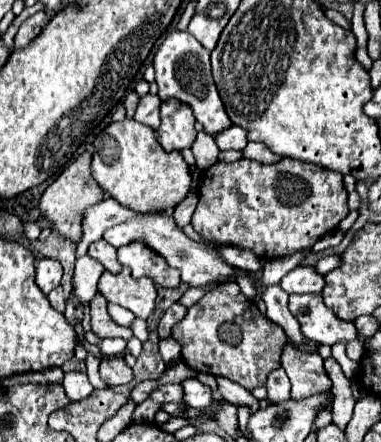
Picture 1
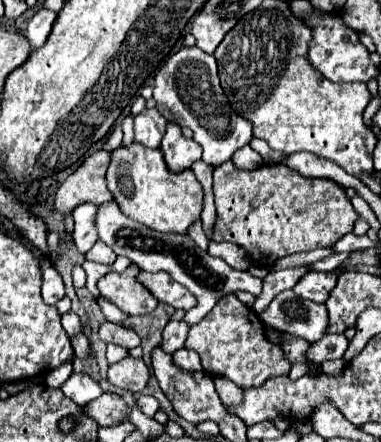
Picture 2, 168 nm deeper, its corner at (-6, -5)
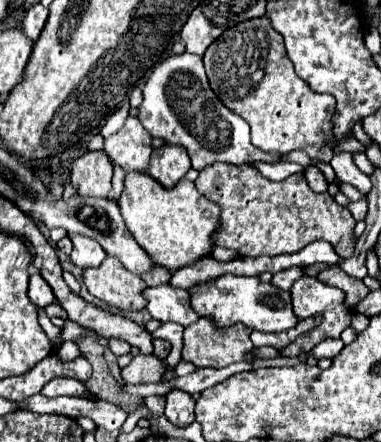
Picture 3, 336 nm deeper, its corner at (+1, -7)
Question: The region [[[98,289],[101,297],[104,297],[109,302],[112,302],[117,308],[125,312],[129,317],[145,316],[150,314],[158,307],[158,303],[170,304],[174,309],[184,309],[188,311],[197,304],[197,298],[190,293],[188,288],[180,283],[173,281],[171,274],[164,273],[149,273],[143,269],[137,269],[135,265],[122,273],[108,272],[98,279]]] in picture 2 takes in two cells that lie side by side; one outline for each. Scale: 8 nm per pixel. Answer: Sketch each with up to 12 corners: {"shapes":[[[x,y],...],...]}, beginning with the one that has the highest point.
{"shapes":[[[137,267],[98,279],[101,297],[129,317],[158,307]],[[139,269],[136,279],[157,302],[188,311],[197,298],[171,274]]]}

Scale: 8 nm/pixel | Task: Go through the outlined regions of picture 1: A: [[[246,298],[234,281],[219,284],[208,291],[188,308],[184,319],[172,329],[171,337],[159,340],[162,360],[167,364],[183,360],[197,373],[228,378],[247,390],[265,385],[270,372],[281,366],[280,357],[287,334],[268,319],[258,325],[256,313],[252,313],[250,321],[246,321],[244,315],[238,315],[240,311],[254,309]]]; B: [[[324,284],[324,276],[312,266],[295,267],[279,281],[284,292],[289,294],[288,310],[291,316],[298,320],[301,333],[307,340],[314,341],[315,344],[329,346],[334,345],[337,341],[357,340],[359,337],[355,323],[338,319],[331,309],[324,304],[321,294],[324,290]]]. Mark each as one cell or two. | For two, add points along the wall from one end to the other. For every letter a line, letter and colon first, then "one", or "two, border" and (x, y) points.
A: two, border (171, 335), (181, 347), (181, 357), (183, 359)
B: two, border (320, 294), (293, 293), (289, 295)

